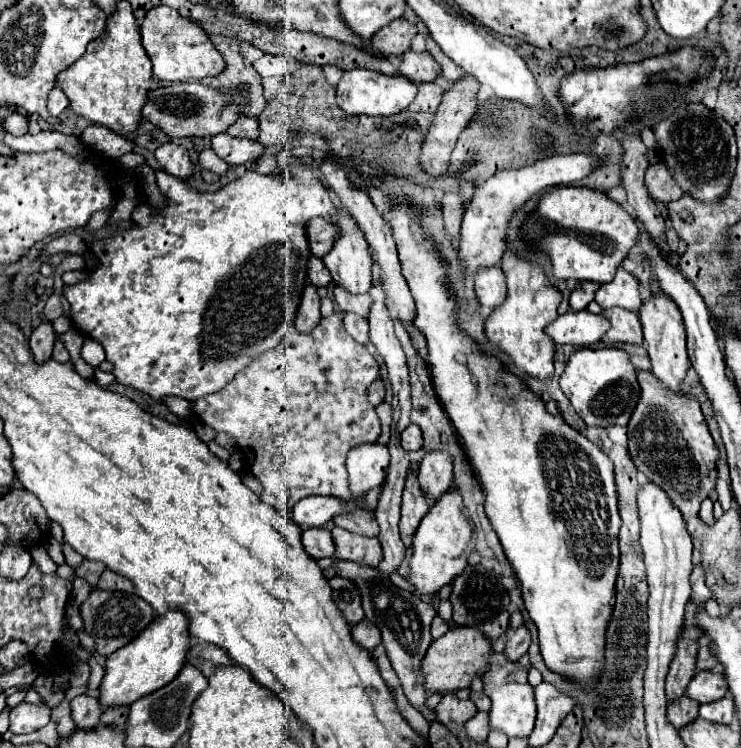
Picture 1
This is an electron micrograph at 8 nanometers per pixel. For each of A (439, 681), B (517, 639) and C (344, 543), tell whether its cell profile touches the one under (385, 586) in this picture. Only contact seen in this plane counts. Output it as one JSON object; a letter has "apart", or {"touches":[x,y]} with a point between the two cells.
{"A":{"touches":[420,668]},"B":"apart","C":{"touches":[355,561]}}

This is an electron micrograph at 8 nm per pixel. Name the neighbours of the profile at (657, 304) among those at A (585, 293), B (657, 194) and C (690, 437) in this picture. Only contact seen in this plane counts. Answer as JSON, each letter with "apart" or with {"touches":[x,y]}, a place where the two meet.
{"A":"apart","B":"apart","C":{"touches":[663,384]}}

